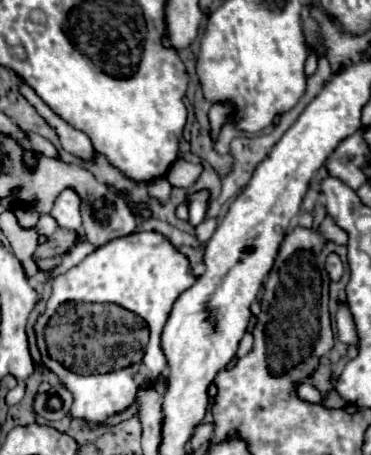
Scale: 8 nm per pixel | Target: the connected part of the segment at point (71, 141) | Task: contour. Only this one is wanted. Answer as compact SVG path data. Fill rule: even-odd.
M22 83L22 95L24 95L24 97L34 105L34 109L56 129L56 133L58 133L58 137L60 137L60 143L62 143L62 147L64 147L68 153L72 153L72 155L76 155L76 157L88 161L88 163L92 163L92 161L96 159L96 153L94 153L94 147L92 147L90 139L88 139L82 131L74 129L72 125L68 125L66 121L62 121L60 117L56 117L56 113L52 113L50 107L48 107L26 83Z

